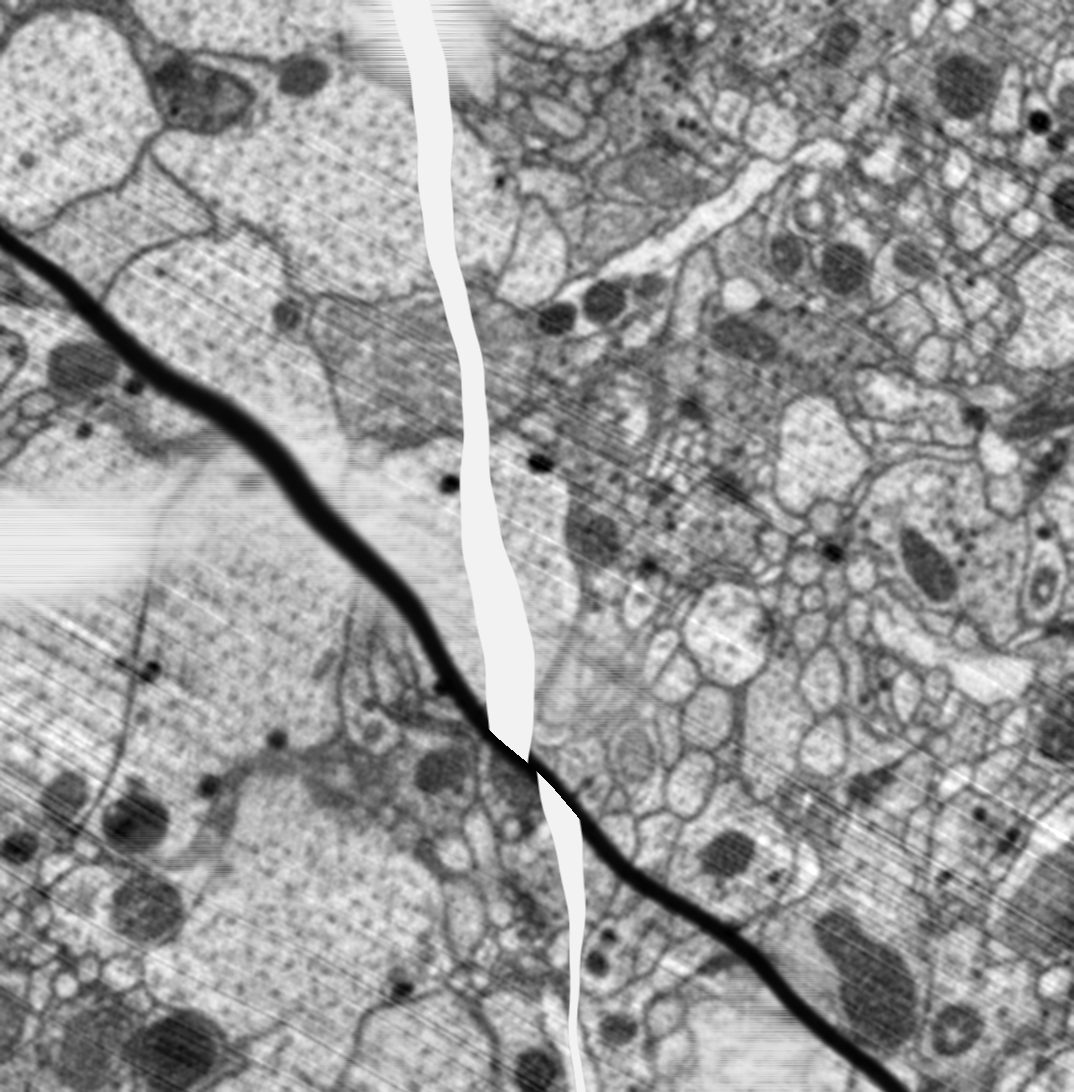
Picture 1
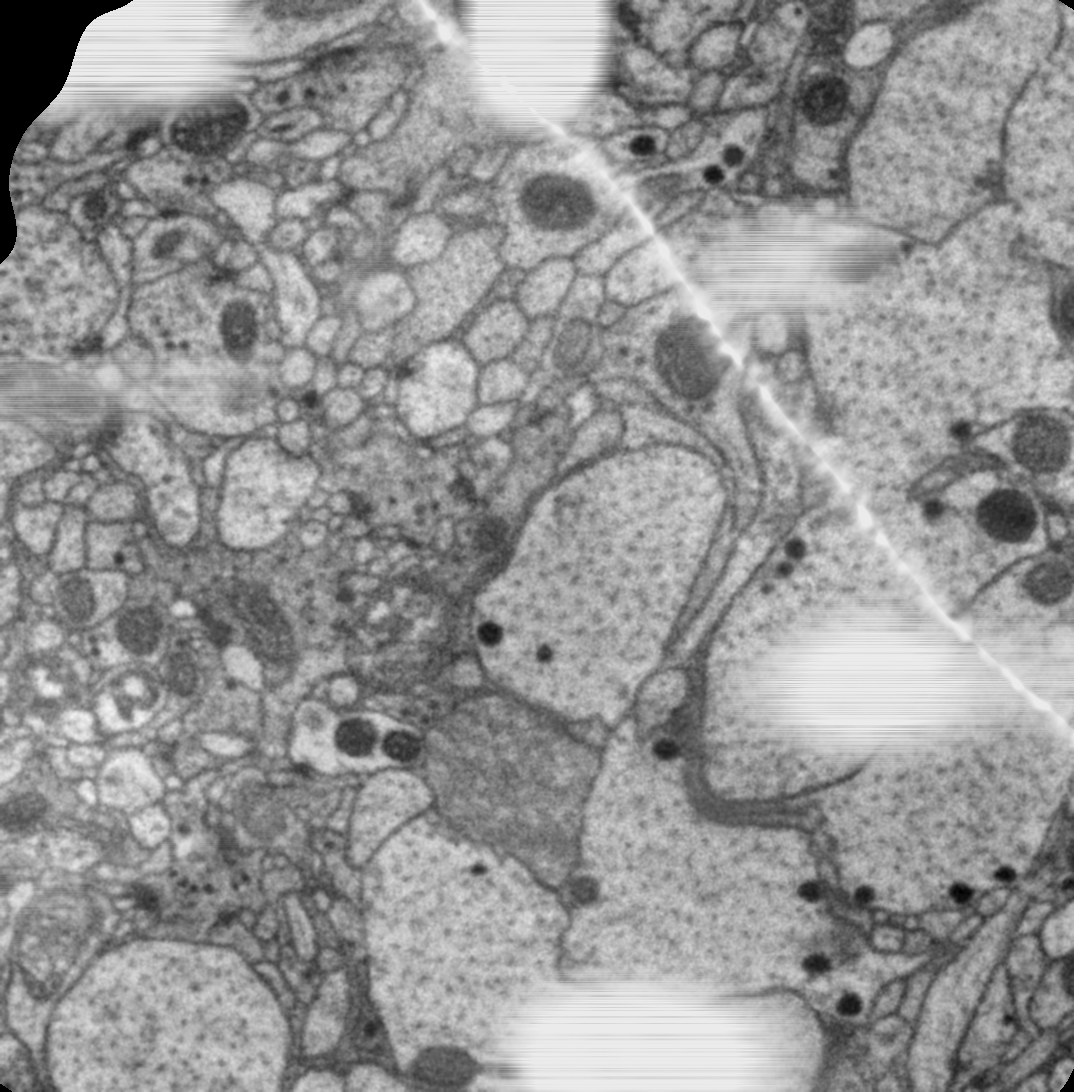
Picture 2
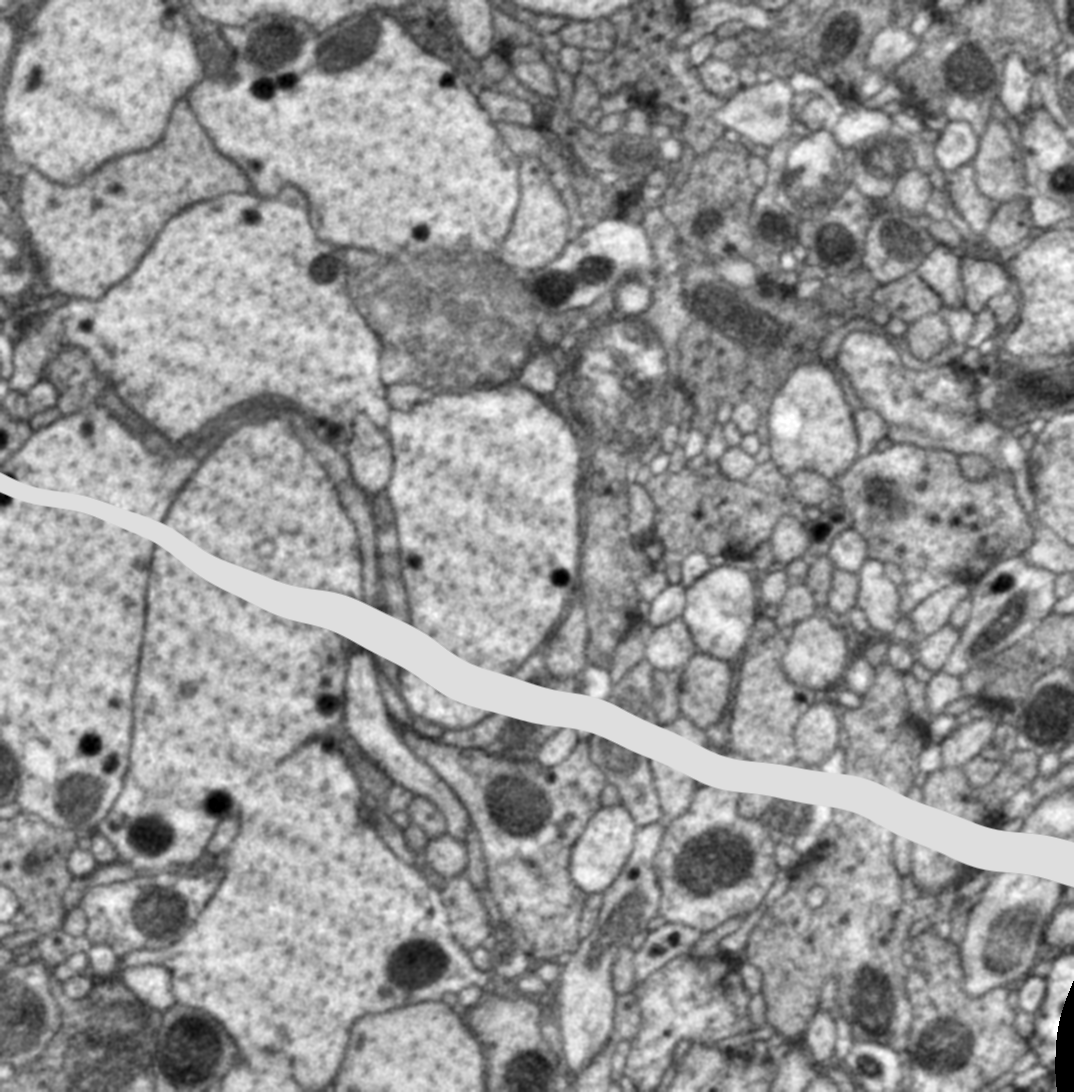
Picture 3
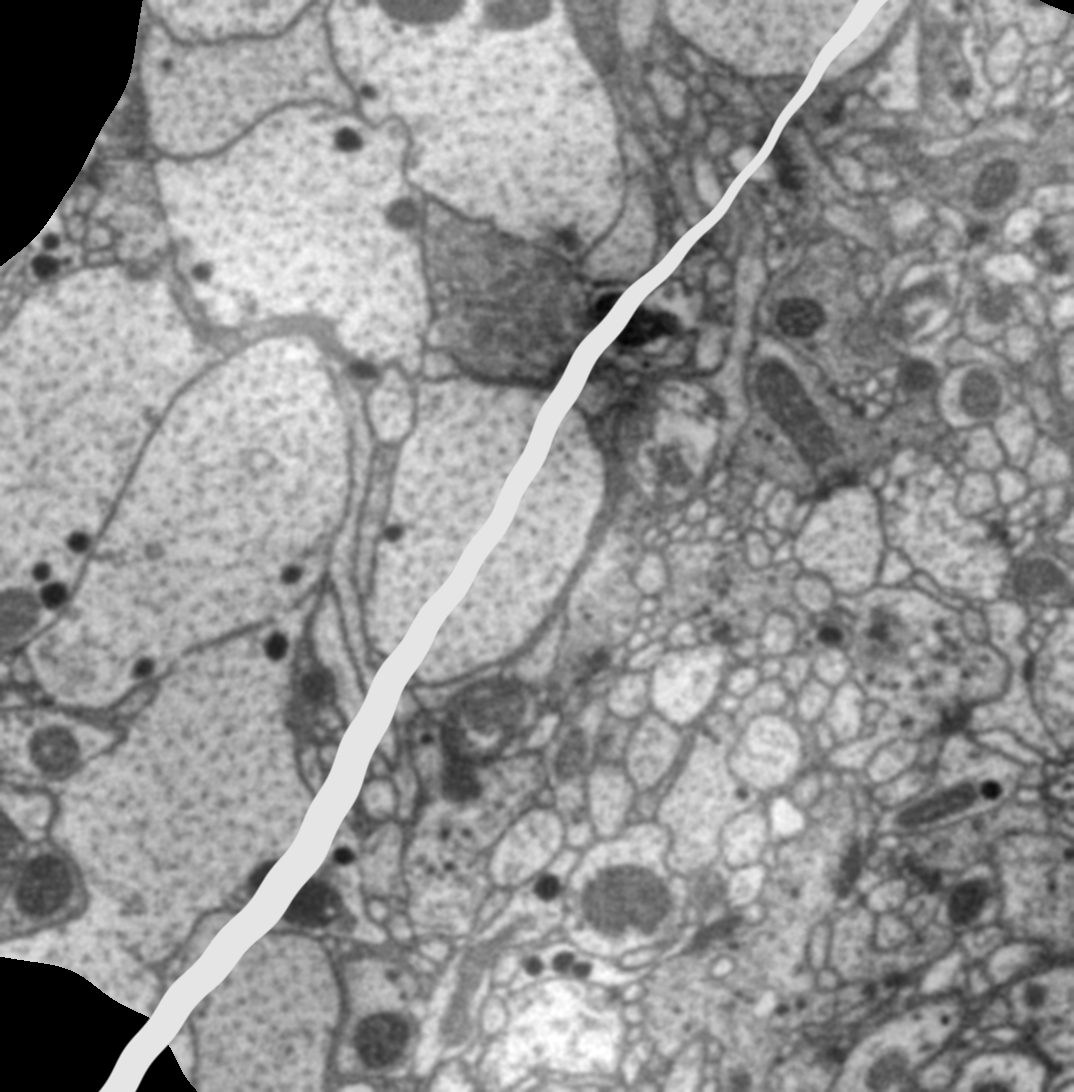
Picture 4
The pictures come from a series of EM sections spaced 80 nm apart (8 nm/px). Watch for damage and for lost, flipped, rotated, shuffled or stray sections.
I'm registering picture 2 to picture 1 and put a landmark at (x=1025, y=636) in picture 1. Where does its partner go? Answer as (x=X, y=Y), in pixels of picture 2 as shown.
(x=197, y=220)

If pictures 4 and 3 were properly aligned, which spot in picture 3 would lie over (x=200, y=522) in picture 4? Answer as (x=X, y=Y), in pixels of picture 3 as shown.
(x=221, y=647)

